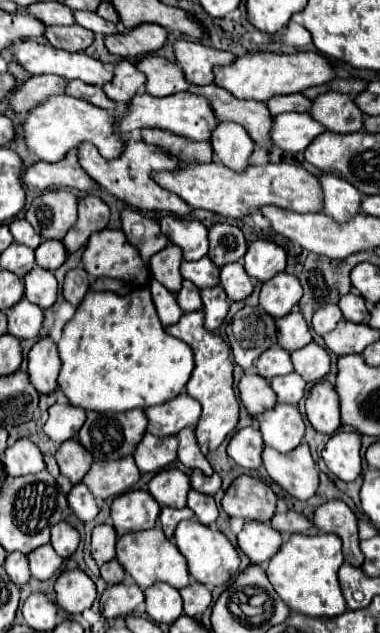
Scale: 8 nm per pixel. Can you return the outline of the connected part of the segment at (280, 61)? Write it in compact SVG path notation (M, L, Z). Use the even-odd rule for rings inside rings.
M307 51L307 53L291 53L291 55L279 55L279 53L251 53L235 59L231 65L215 69L215 85L227 89L237 99L255 99L255 101L269 101L275 95L289 95L289 93L301 93L309 87L329 83L335 79L333 65L327 57Z

